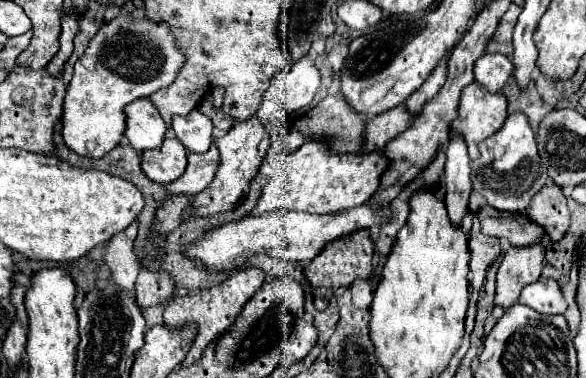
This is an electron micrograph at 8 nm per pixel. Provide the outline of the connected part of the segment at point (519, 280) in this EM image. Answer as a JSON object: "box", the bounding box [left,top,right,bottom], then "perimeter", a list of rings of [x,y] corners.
{"box":[494,246,544,308],"perimeter":[[[542,246],[510,248],[504,254],[504,260],[498,268],[496,298],[494,298],[496,306],[510,308],[512,304],[516,304],[522,288],[540,278],[542,266],[544,266]]]}

